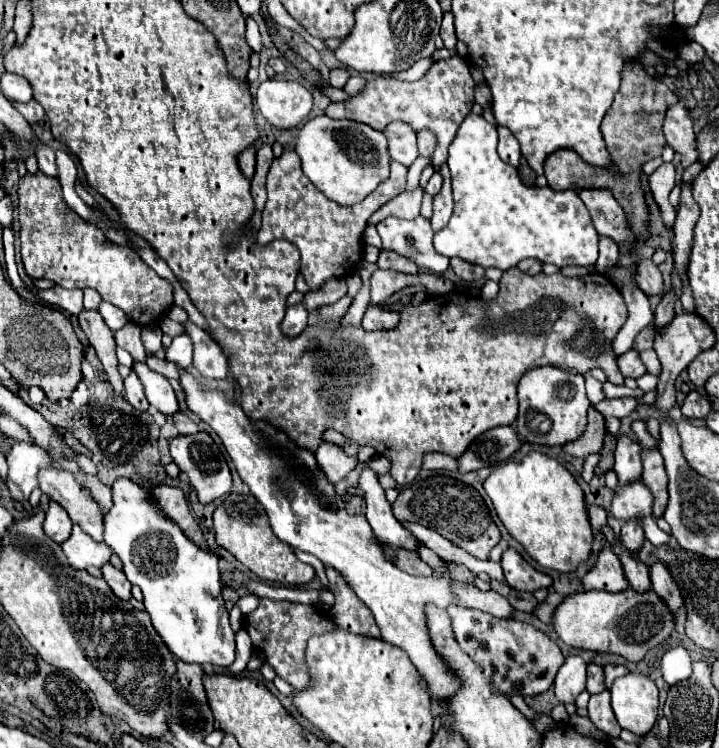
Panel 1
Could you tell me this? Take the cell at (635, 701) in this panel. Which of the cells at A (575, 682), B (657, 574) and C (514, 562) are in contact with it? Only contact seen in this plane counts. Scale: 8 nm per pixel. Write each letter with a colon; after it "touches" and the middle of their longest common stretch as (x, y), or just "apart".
A: apart
B: apart
C: apart

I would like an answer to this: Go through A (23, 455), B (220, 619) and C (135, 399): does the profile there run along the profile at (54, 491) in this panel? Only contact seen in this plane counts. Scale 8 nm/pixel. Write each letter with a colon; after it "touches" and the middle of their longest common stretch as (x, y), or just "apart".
A: touches (39, 472)
B: touches (103, 529)
C: apart

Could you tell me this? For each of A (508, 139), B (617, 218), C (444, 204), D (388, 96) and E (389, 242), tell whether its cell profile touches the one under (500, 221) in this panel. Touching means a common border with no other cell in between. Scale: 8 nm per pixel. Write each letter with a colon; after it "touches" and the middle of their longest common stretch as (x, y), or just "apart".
A: touches (498, 152)
B: touches (588, 213)
C: touches (453, 204)
D: touches (458, 130)
E: touches (436, 250)

